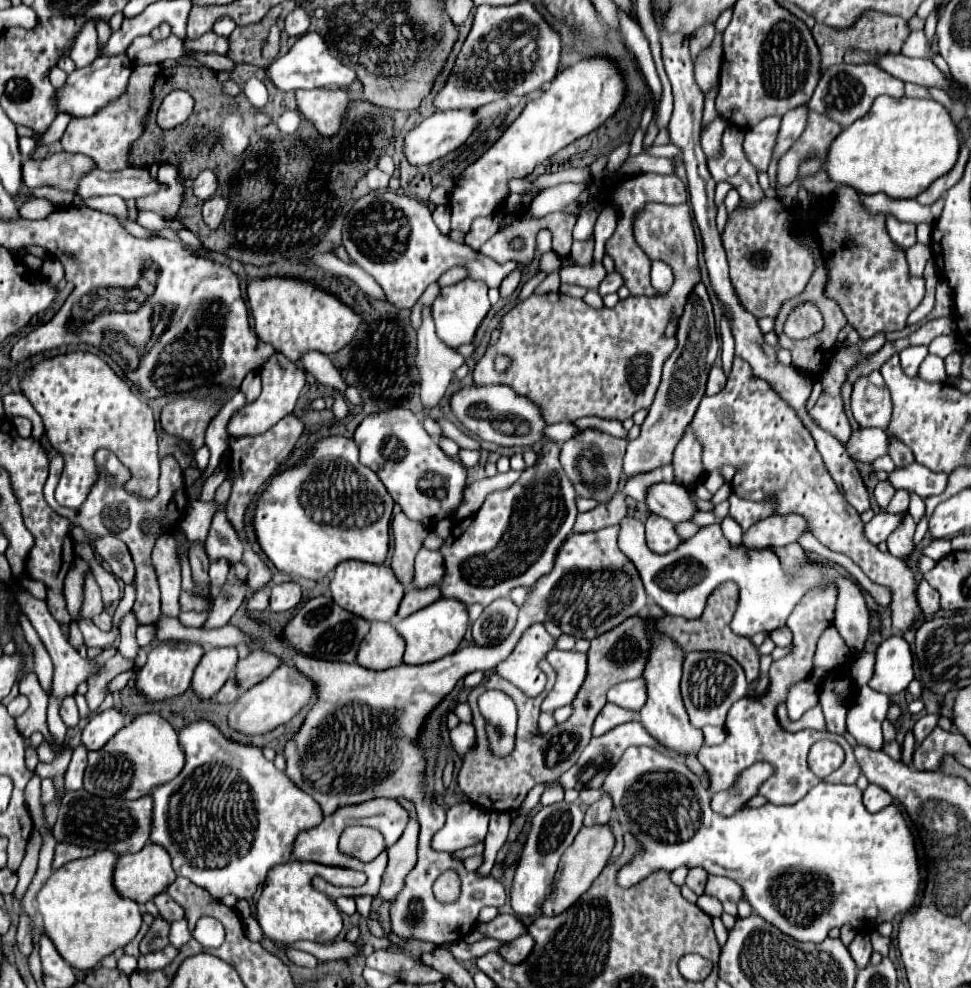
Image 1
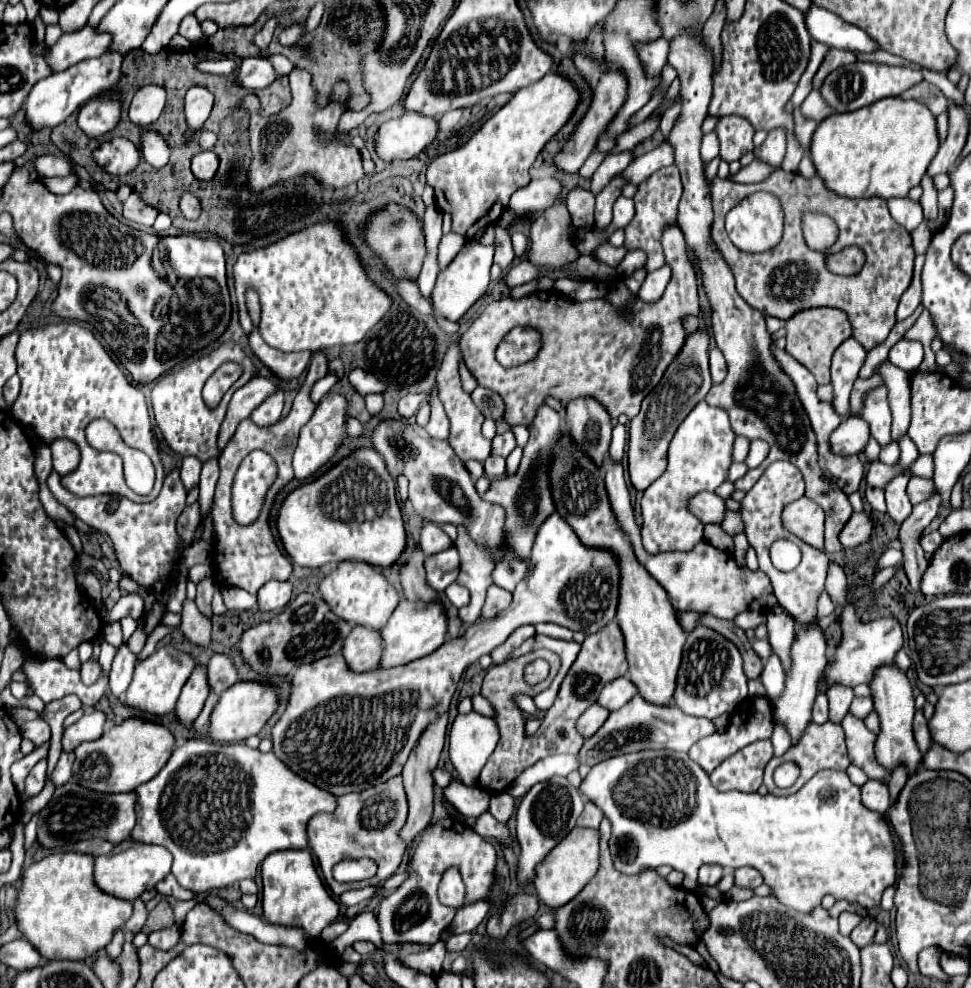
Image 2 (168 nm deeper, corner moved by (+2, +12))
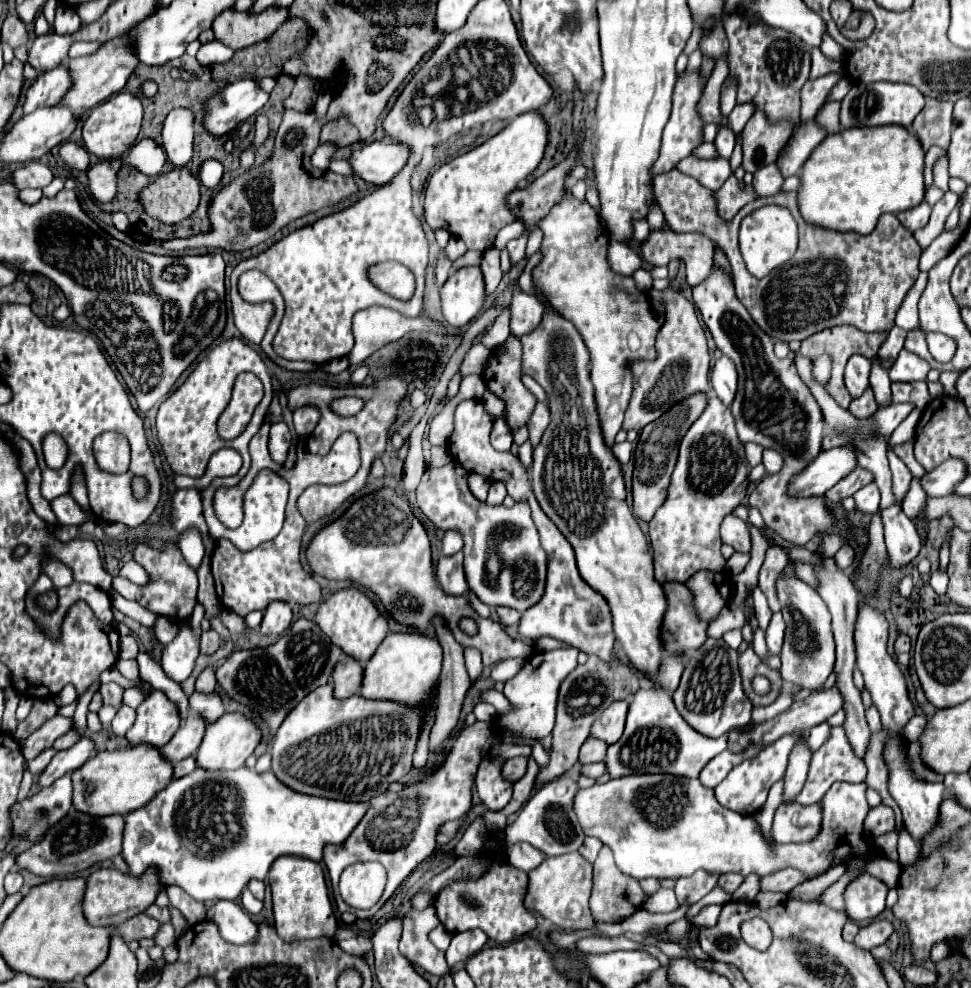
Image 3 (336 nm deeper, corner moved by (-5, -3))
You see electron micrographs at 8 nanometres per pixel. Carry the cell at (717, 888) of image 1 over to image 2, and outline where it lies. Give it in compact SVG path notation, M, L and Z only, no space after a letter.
M741 867L741 869L735 869L735 885L739 887L759 887L763 883L763 877L761 873L757 873L757 869L753 867Z

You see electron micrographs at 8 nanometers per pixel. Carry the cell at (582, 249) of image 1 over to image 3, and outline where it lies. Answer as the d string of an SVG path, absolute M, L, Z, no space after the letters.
M698 70L692 72L692 74L680 74L678 76L678 82L676 82L676 88L674 88L674 104L672 104L672 114L670 114L670 120L664 128L664 134L662 134L662 146L660 146L660 156L658 160L654 162L652 170L650 170L650 176L654 180L654 176L662 174L662 172L670 172L672 168L676 168L676 164L690 156L690 152L702 144L702 126L704 122L700 120L698 112L696 112L696 104L700 100L700 94L702 94L702 88L704 84L700 82L698 78Z

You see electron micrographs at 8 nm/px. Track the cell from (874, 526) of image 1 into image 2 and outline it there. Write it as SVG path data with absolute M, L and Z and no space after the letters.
M853 513L851 519L845 523L845 527L839 533L839 541L843 547L857 547L861 543L869 541L873 523L865 513Z

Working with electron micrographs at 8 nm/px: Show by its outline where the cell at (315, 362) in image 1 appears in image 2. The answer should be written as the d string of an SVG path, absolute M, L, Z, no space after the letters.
M353 369L353 373L349 375L349 381L361 395L385 393L385 383L373 373L369 373L367 369Z

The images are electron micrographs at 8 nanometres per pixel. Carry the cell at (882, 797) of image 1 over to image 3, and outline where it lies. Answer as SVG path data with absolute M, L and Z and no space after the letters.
M878 804L874 808L870 808L866 820L864 820L864 832L870 840L878 838L880 834L886 834L894 830L894 812L890 806Z

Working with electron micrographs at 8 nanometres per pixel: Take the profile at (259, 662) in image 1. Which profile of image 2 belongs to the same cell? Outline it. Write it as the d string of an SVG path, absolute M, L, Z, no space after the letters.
M213 655L207 663L209 669L209 687L215 695L221 695L237 681L235 667L227 655Z

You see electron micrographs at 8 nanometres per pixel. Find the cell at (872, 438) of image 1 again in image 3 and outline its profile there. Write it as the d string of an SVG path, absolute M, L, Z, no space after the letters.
M842 444L822 450L818 458L792 480L792 492L796 496L820 496L832 488L838 480L848 476L858 466L858 450L854 444Z

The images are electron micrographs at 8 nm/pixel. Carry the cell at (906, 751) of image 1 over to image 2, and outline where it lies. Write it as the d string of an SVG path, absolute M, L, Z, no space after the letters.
M900 765L899 769L895 769L895 771L891 773L891 777L889 777L889 795L891 795L891 805L897 801L899 791L903 789L903 785L905 785L907 779L907 772L903 765Z

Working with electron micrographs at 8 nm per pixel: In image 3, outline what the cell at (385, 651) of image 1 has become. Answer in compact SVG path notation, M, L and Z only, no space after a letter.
M342 656L332 672L332 684L334 684L336 696L348 698L352 694L358 694L362 686L362 672L364 668L360 660L352 656Z

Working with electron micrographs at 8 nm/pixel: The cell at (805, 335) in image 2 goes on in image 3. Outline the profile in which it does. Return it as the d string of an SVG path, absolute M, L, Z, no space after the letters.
M836 326L836 328L826 328L814 336L810 336L808 340L802 342L802 348L798 350L800 356L808 356L810 360L816 360L818 356L822 354L828 354L832 358L832 376L826 384L826 392L842 406L842 408L848 408L850 404L850 396L848 396L848 390L844 388L844 380L842 380L842 372L844 372L844 366L848 362L848 356L852 354L866 354L866 358L874 358L878 354L878 348L880 344L886 340L886 334L866 334L866 332L860 332L858 328L852 328L852 326Z

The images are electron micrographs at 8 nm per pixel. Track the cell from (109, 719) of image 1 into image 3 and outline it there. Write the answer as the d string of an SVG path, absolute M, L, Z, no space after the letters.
M80 738L72 748L58 752L48 768L40 774L40 786L50 786L54 780L58 780L64 774L72 774L78 770L90 756L94 754L94 740Z

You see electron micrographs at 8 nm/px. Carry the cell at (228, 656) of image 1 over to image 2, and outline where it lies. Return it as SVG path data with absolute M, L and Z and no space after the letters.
M197 665L191 673L191 677L187 679L179 701L175 705L175 719L183 725L183 727L191 727L193 721L197 719L197 715L203 709L203 703L209 695L209 685L207 685L207 671L205 667Z

